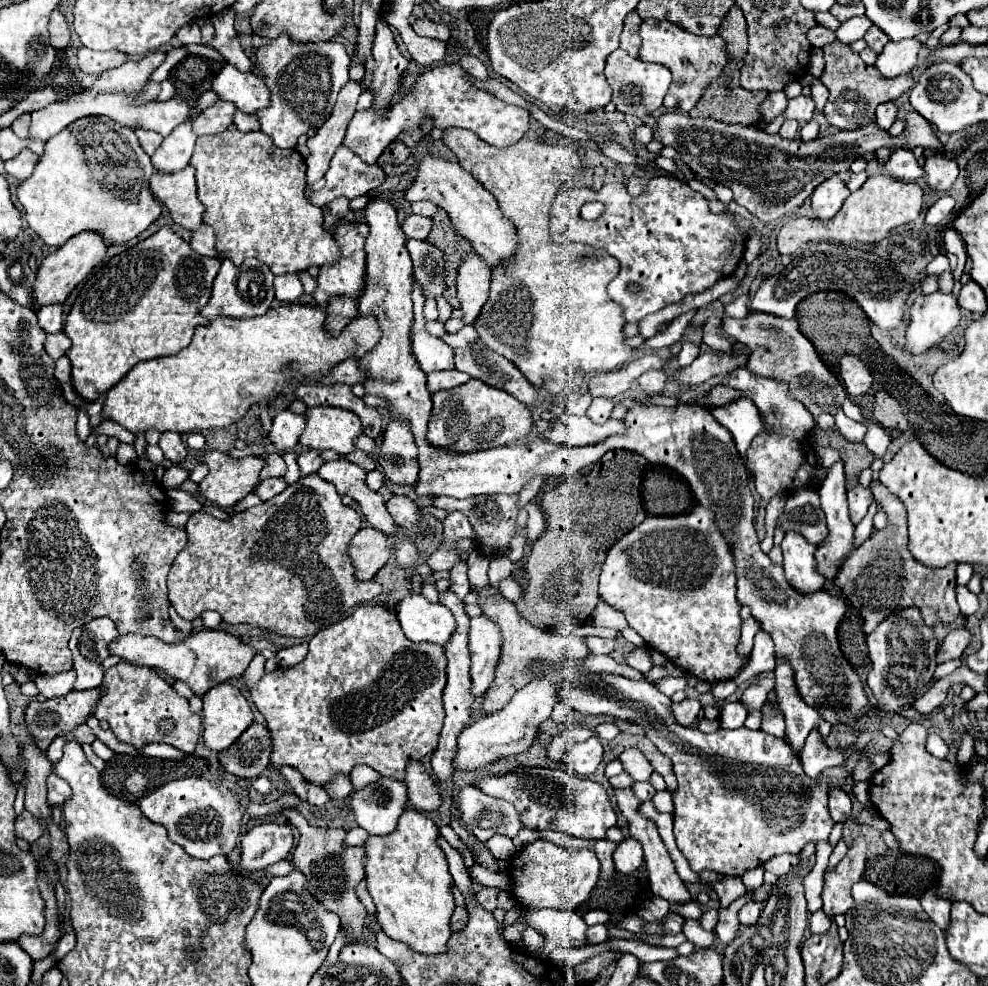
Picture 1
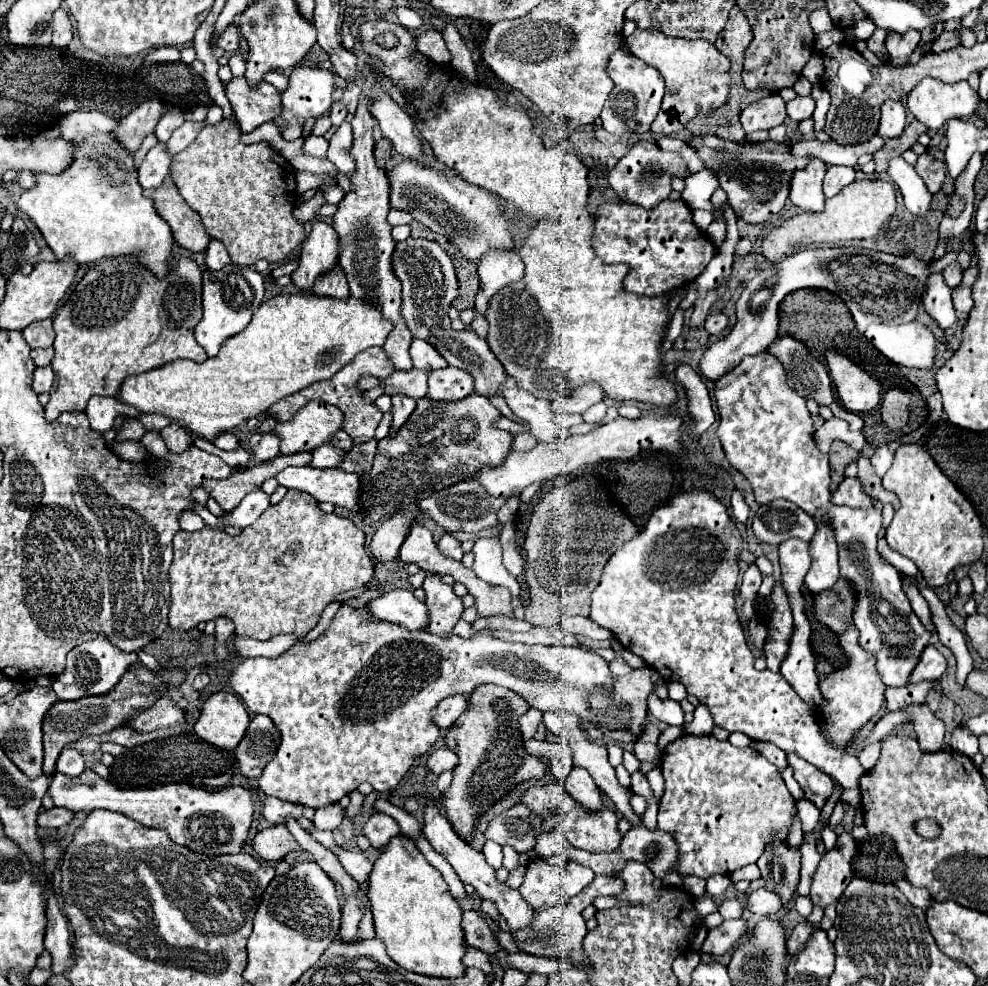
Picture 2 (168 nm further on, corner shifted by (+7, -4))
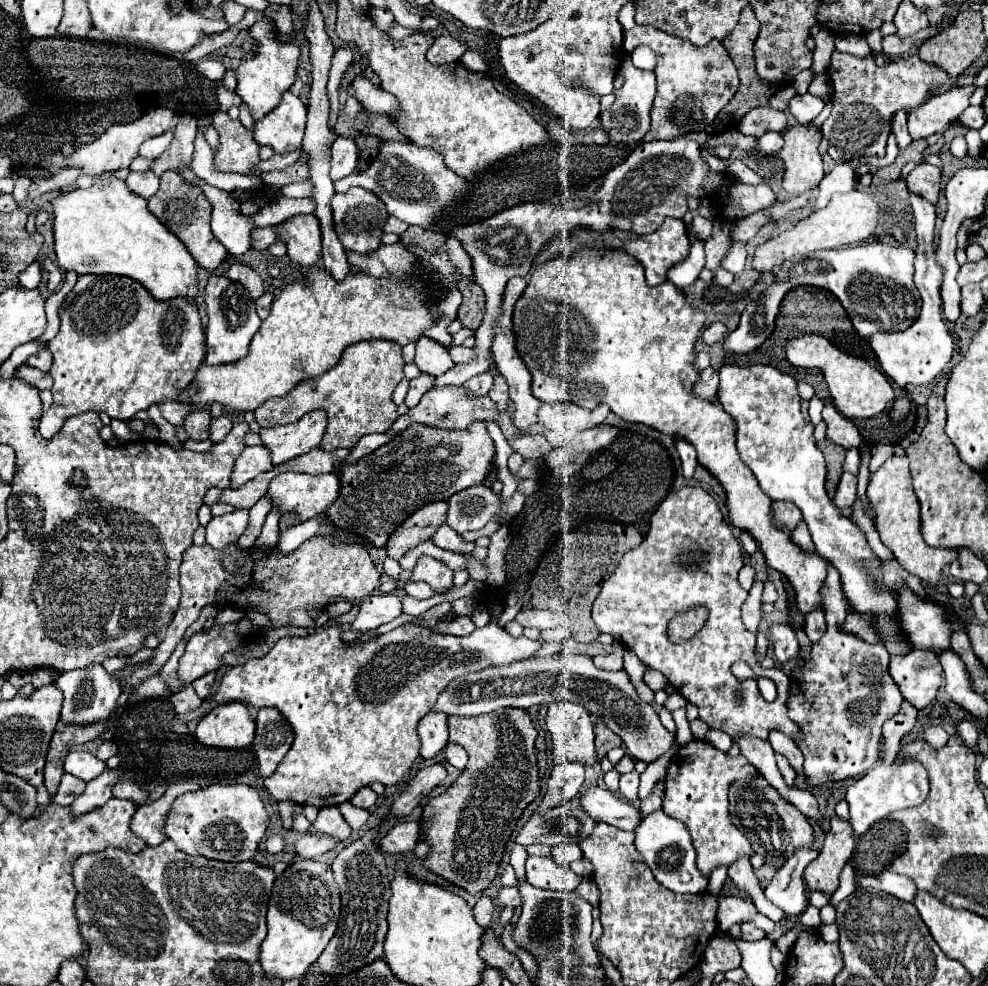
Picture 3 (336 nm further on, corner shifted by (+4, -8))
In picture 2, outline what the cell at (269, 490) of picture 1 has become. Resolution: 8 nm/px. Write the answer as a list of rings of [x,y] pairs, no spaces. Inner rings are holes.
[[[255,490],[249,492],[241,504],[229,512],[225,512],[223,516],[213,516],[207,508],[203,508],[201,504],[195,502],[195,512],[205,520],[207,526],[223,530],[227,526],[235,526],[235,528],[247,528],[251,526],[265,510],[269,508],[269,496],[263,490]]]

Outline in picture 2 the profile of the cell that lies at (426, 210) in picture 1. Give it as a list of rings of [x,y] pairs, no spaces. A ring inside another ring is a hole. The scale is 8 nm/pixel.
[[[389,210],[389,224],[391,226],[399,226],[399,224],[409,224],[413,218],[409,212],[401,212],[401,210]]]

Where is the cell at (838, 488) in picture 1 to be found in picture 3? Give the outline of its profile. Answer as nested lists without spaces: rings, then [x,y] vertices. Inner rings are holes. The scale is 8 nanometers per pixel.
[[[828,562],[828,576],[820,588],[822,608],[826,612],[828,630],[812,646],[810,660],[790,676],[788,712],[804,732],[804,740],[796,740],[804,754],[804,774],[810,786],[862,776],[870,770],[882,748],[882,724],[892,718],[904,702],[894,684],[888,662],[890,656],[882,642],[866,642],[858,636],[842,632],[842,624],[852,610],[840,584],[840,574]]]

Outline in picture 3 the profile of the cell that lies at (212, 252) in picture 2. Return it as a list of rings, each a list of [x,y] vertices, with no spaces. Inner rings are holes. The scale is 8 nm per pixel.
[[[232,262],[232,264],[230,264],[230,268],[226,270],[226,276],[228,276],[228,278],[232,278],[232,280],[242,282],[242,284],[248,288],[250,296],[254,296],[254,298],[260,298],[260,296],[264,294],[262,278],[260,278],[252,268],[248,268],[246,264]]]

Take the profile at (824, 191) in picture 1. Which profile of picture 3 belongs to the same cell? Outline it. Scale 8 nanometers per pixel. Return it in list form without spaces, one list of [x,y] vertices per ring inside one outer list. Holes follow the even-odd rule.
[[[796,124],[784,132],[784,148],[776,156],[786,164],[782,188],[788,194],[798,196],[810,192],[824,178],[822,156],[818,152],[820,136],[822,134],[814,124]]]

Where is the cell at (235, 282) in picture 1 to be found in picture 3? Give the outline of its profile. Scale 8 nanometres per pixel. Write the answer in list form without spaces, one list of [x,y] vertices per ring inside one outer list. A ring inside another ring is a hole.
[[[212,274],[204,290],[204,302],[208,314],[206,364],[228,364],[246,356],[248,344],[260,328],[260,318],[256,314],[256,300],[248,294],[248,290],[242,284],[226,276]]]

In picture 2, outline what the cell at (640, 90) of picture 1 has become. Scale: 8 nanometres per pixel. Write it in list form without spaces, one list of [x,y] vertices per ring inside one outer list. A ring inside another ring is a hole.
[[[619,48],[611,56],[607,72],[609,72],[615,88],[611,90],[611,94],[603,106],[603,112],[601,112],[603,128],[615,136],[623,136],[625,132],[637,132],[637,134],[649,132],[649,128],[661,108],[661,98],[665,92],[665,84],[659,76],[659,72],[655,68],[643,64],[643,60],[639,60],[637,56],[623,52],[623,48]]]

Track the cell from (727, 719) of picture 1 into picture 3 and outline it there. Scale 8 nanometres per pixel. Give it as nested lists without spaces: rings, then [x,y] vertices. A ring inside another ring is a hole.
[[[708,730],[704,740],[710,742],[714,748],[718,748],[722,752],[728,752],[730,746],[732,746],[732,738],[726,732],[720,732],[720,730]]]

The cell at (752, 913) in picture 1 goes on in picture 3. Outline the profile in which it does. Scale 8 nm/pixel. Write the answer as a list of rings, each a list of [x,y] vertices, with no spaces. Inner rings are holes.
[[[814,840],[810,848],[800,848],[794,852],[794,856],[776,872],[772,882],[766,886],[764,894],[766,898],[778,906],[786,918],[794,918],[804,912],[808,906],[808,896],[806,896],[806,884],[804,884],[804,868],[808,862],[812,862],[818,852],[820,852],[820,842]]]

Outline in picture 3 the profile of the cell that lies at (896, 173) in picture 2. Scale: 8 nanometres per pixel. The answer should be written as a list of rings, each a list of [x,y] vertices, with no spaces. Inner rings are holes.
[[[910,192],[910,204],[912,204],[914,220],[916,220],[916,234],[918,234],[918,248],[916,248],[916,272],[914,272],[914,284],[920,290],[922,296],[922,312],[918,320],[904,332],[876,332],[870,338],[870,346],[876,352],[882,370],[898,384],[928,384],[936,376],[942,374],[944,366],[952,358],[952,336],[946,328],[946,322],[942,320],[940,310],[940,296],[938,296],[938,284],[942,280],[942,272],[938,270],[938,264],[934,264],[934,226],[936,226],[936,210],[934,204],[924,200],[922,196]]]

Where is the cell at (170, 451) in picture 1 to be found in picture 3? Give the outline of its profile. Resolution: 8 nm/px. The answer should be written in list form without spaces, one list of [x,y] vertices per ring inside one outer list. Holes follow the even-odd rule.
[[[194,410],[184,420],[184,430],[190,440],[206,440],[208,426],[210,426],[210,412],[208,410]]]

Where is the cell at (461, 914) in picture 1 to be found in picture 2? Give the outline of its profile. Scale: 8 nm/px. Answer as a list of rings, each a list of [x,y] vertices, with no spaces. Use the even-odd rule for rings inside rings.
[[[463,912],[463,930],[465,930],[467,946],[479,948],[489,956],[503,950],[503,946],[495,940],[493,932],[489,930],[487,922],[477,912]]]

